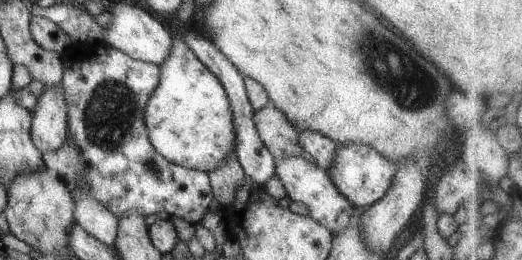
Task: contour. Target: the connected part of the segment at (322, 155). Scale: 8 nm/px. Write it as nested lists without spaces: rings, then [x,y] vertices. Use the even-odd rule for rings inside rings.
[[[299,132],[299,136],[304,155],[328,172],[337,155],[338,144],[318,132]]]

